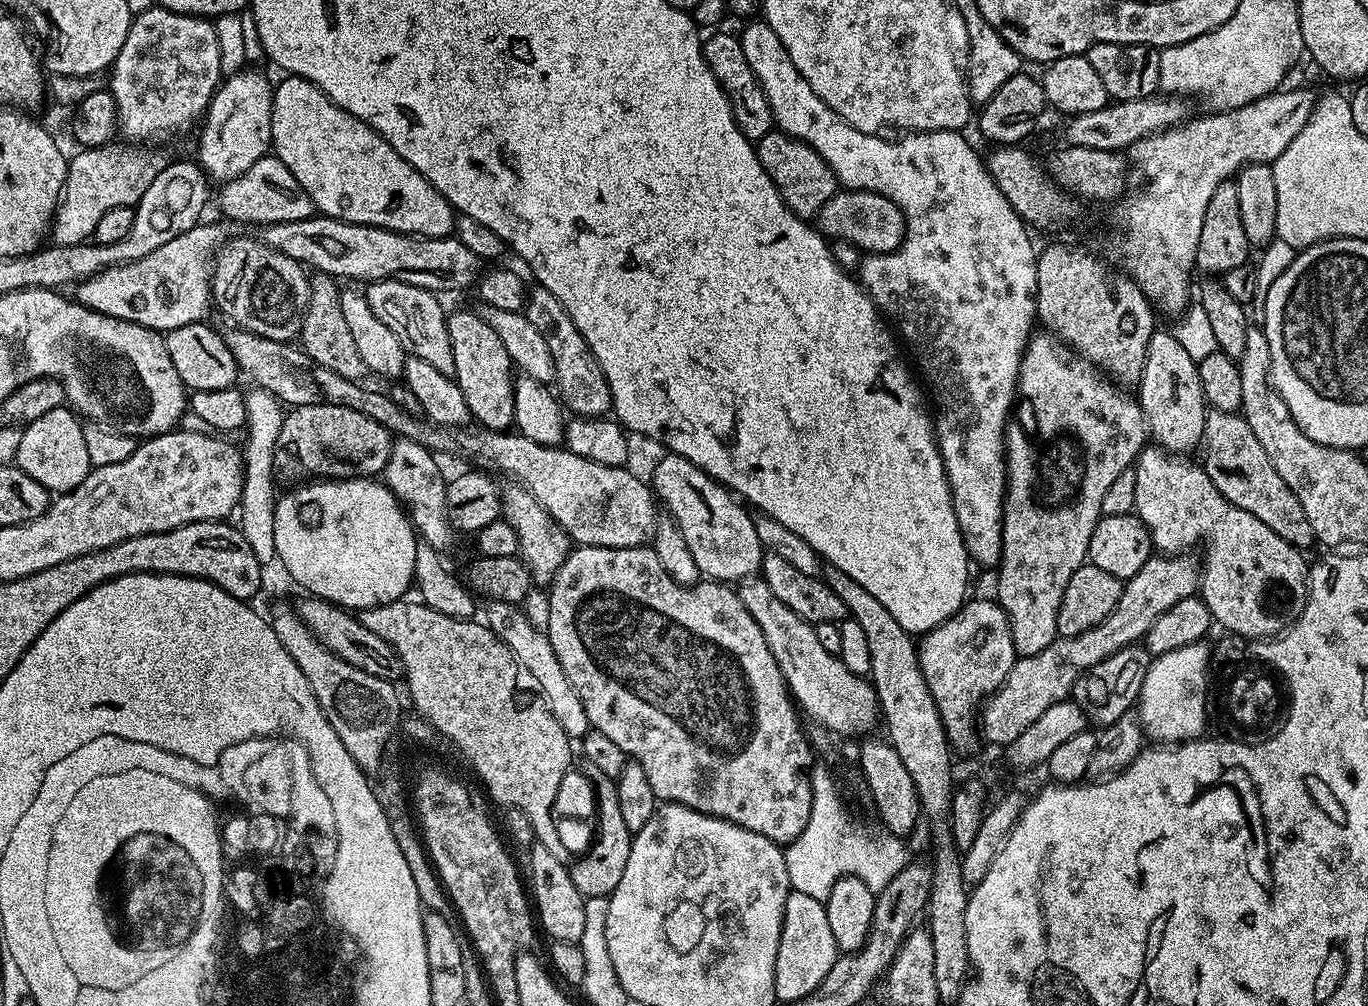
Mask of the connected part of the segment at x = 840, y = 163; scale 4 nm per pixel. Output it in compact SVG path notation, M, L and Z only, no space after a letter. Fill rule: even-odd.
M756 19L748 22L753 22L753 24L746 25L742 30L739 29L738 35L740 45L742 46L742 54L746 54L746 62L750 62L750 70L754 70L754 74L766 94L766 102L770 102L770 110L772 111L775 127L779 131L786 133L787 136L793 136L795 140L801 140L802 143L809 144L829 164L832 168L832 173L836 175L837 181L845 189L861 188L867 192L877 192L886 198L890 198L902 210L906 225L904 241L892 252L873 252L865 255L860 262L858 279L864 285L865 292L872 297L881 313L889 321L892 319L896 323L897 329L895 328L895 331L898 333L898 336L898 331L900 331L901 337L899 336L899 339L901 341L904 339L908 343L908 348L912 351L912 356L916 359L917 366L920 367L921 373L919 372L919 375L922 377L922 380L922 375L924 375L925 381L923 380L923 383L926 385L926 388L926 383L928 383L929 389L927 388L927 391L930 393L930 400L934 405L936 444L939 446L940 453L942 454L946 478L952 491L954 514L958 518L958 526L960 527L960 533L964 539L964 545L969 557L975 563L977 560L980 564L999 565L1000 528L1004 524L1006 425L1010 419L1010 413L1013 411L1014 401L1018 396L1020 367L1022 366L1024 351L1028 349L1028 341L1034 335L1032 323L1035 325L1038 320L1036 314L1036 287L1038 286L1036 258L1038 248L1037 245L1032 245L1031 234L1033 235L1033 233L1030 231L1029 225L1025 224L1024 220L1014 210L1014 206L1010 206L1010 202L1006 202L1006 194L1002 194L1002 190L998 190L994 178L988 172L985 157L983 155L979 156L972 149L972 144L964 137L965 133L963 131L912 132L911 134L901 135L904 136L901 140L883 140L883 135L863 132L854 126L850 126L837 112L830 110L830 106L826 106L826 102L822 102L822 98L818 98L818 94L814 94L814 90L810 90L810 82L806 82L806 78L802 78L802 74L798 74L798 66L794 66L794 62L790 62L790 54L786 50L786 46L782 46L782 38L778 38L778 34L774 34L774 30L770 30L770 26L763 19Z

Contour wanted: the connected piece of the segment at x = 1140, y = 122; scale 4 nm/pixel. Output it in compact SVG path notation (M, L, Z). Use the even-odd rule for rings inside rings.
M1157 94L1146 98L1110 102L1102 110L1071 117L1064 128L1065 141L1074 146L1090 146L1094 150L1107 152L1128 150L1150 134L1183 124L1190 116L1188 104L1189 101L1185 97L1175 94Z

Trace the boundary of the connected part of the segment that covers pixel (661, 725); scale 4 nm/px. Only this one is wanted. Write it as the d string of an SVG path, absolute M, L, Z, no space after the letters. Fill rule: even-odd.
M576 546L569 551L547 592L546 635L550 646L554 646L554 654L558 654L558 662L562 662L562 670L566 670L566 678L570 678L570 686L574 686L586 710L589 725L606 734L606 738L623 750L625 757L642 766L646 782L650 782L650 790L654 790L657 801L681 804L707 816L720 816L781 846L787 846L799 836L810 817L811 782L804 764L813 763L814 749L805 729L800 729L802 716L789 693L782 670L774 654L770 654L770 646L766 646L766 638L762 638L762 630L758 630L750 610L742 606L740 593L735 587L707 578L691 586L676 584L670 574L662 570L662 562L658 562L658 554L654 554L651 546L624 549Z

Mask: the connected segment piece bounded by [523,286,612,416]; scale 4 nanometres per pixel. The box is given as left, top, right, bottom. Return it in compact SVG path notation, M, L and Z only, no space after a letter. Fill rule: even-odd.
M536 286L527 293L524 317L534 326L538 326L538 334L546 338L550 346L550 354L554 354L554 366L556 367L556 383L558 396L563 407L569 413L578 416L603 416L611 409L612 395L610 386L600 369L600 363L596 355L588 349L587 342L582 338L578 326L566 314L562 302L550 294L550 290Z

